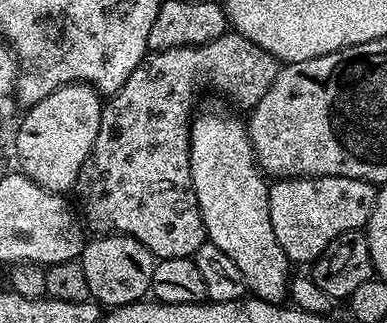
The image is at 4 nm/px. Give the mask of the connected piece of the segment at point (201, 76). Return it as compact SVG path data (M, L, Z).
M233 31L223 33L220 39L212 39L207 45L159 49L143 57L136 71L124 79L124 87L120 87L120 91L112 94L102 106L96 143L92 143L92 151L80 167L76 186L78 205L82 208L81 220L86 220L95 229L95 234L136 239L155 258L193 258L194 252L207 240L190 178L190 122L195 112L194 92L201 85L210 84L222 93L230 93L236 104L253 107L264 99L264 91L272 87L279 68L280 62L268 51Z

